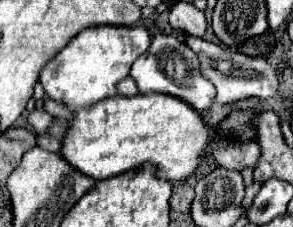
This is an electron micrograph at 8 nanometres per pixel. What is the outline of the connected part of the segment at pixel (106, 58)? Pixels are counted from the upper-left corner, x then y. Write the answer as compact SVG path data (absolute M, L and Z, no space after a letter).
M88 26L72 42L68 42L62 52L58 52L54 70L44 70L40 74L40 84L46 94L64 104L72 114L90 108L100 100L114 98L118 94L116 84L130 74L130 68L138 56L142 56L150 46L150 34L142 26Z

